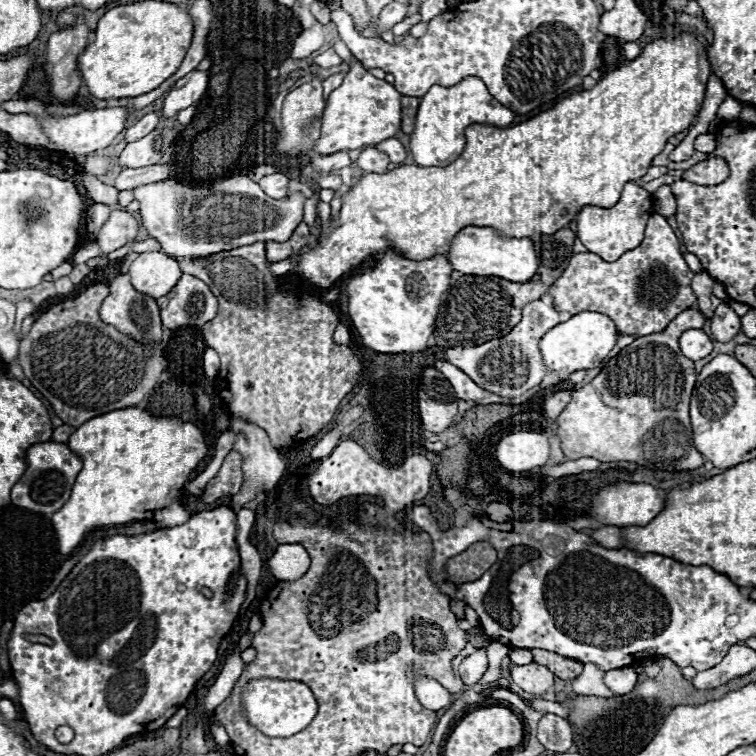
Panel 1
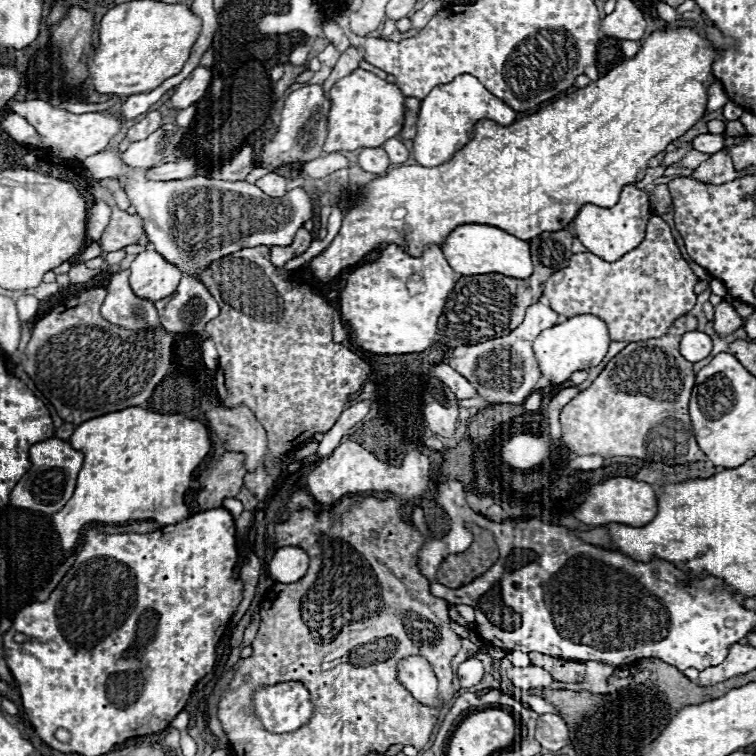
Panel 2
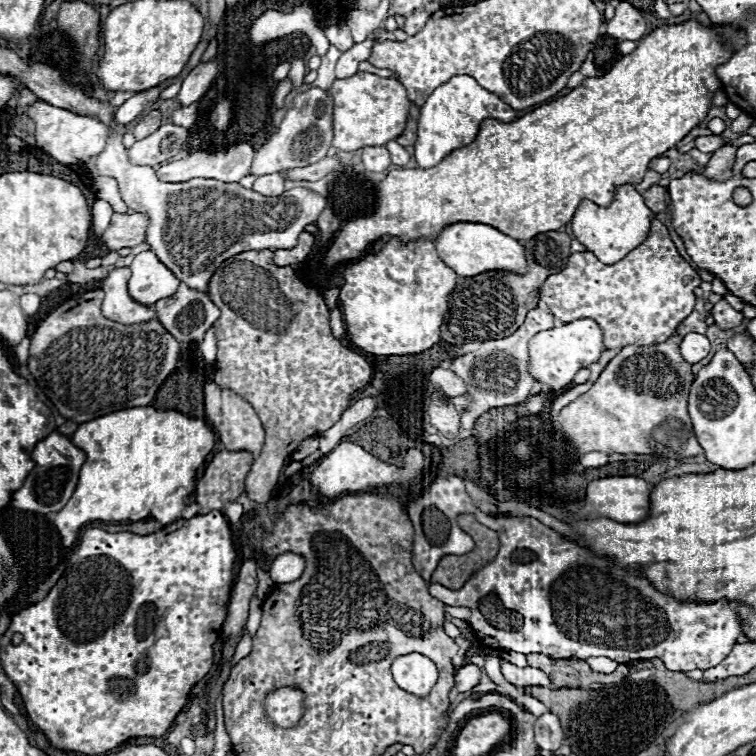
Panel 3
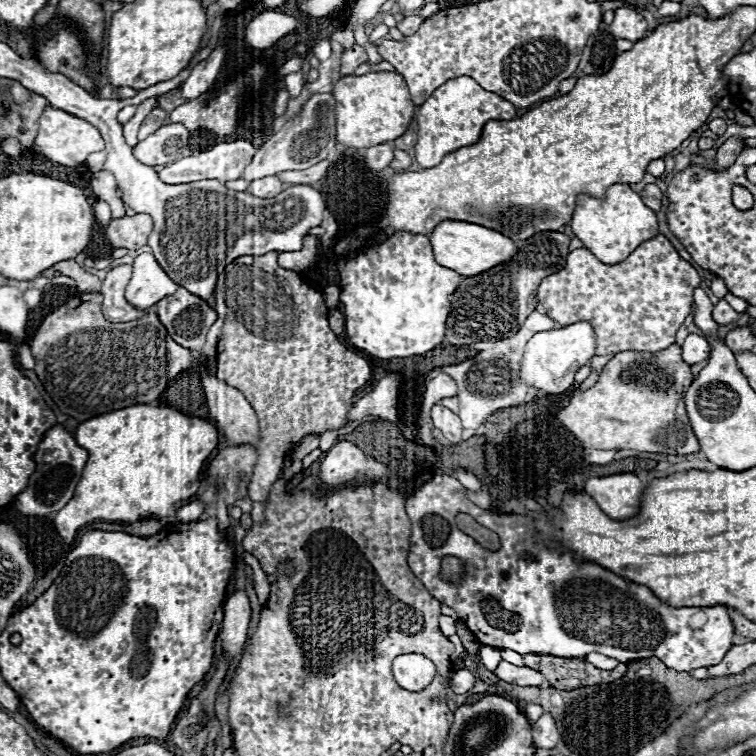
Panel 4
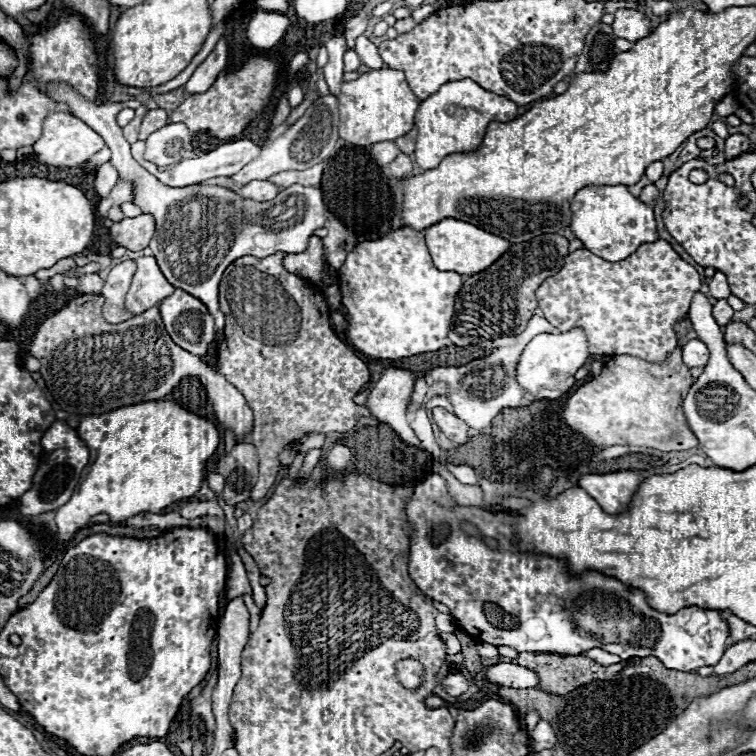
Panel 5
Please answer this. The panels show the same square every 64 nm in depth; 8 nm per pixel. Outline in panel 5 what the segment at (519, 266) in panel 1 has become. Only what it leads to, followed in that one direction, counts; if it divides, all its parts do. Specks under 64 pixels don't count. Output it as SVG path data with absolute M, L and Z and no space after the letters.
M444 218L438 224L426 228L424 238L426 238L426 246L430 250L430 256L432 256L436 268L452 270L462 276L472 276L472 274L478 274L478 272L490 268L490 264L494 264L512 246L512 242L508 242L500 236L494 236L474 224L466 224L466 222L454 220L454 218Z

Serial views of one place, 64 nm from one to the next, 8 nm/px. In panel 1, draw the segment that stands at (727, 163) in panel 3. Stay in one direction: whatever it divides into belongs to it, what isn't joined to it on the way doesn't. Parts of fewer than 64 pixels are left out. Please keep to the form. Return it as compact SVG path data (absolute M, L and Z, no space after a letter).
M710 158L704 162L694 164L692 168L688 168L682 174L682 180L688 180L692 184L700 184L700 186L714 186L724 182L728 176L728 166L722 158Z

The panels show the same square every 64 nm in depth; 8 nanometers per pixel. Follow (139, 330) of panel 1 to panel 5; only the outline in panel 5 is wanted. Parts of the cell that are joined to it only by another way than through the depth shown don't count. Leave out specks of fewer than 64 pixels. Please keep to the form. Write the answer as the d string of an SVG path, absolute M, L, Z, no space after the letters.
M128 260L128 262L120 262L118 266L114 266L104 282L104 288L102 288L102 296L104 296L104 318L110 322L110 324L120 324L120 322L126 322L130 318L134 318L134 314L126 312L124 308L124 296L130 288L130 282L132 282L132 276L136 272L136 262L134 260Z

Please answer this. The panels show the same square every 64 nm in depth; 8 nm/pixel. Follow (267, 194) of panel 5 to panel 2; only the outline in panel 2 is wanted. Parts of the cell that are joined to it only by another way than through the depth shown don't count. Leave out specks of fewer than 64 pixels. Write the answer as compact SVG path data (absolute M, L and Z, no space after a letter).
M268 174L268 176L260 178L260 180L256 182L256 186L258 186L264 194L268 194L268 196L272 196L272 198L282 198L282 196L286 194L286 178L284 178L284 176L278 176L278 174Z

